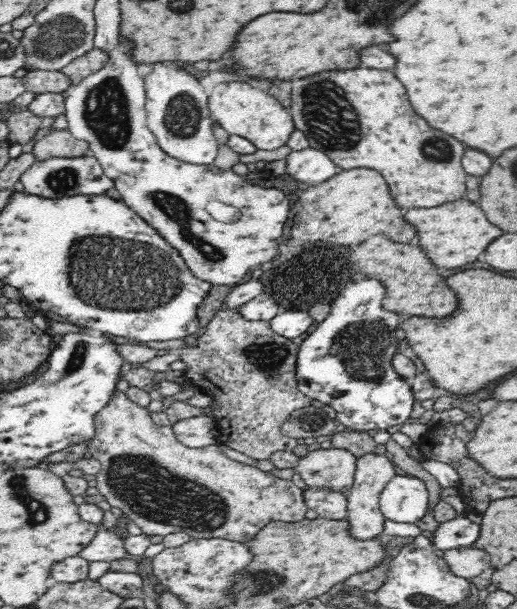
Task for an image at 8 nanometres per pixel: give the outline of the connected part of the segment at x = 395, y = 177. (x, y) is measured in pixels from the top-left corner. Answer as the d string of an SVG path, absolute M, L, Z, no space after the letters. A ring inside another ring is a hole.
M349 69L319 73L307 79L291 81L292 102L290 105L294 126L301 131L313 149L326 153L336 166L344 170L359 167L377 169L401 209L413 207L437 207L464 199L466 194L466 173L461 167L465 147L437 129L431 129L409 105L407 93L399 79L391 71L381 69Z

